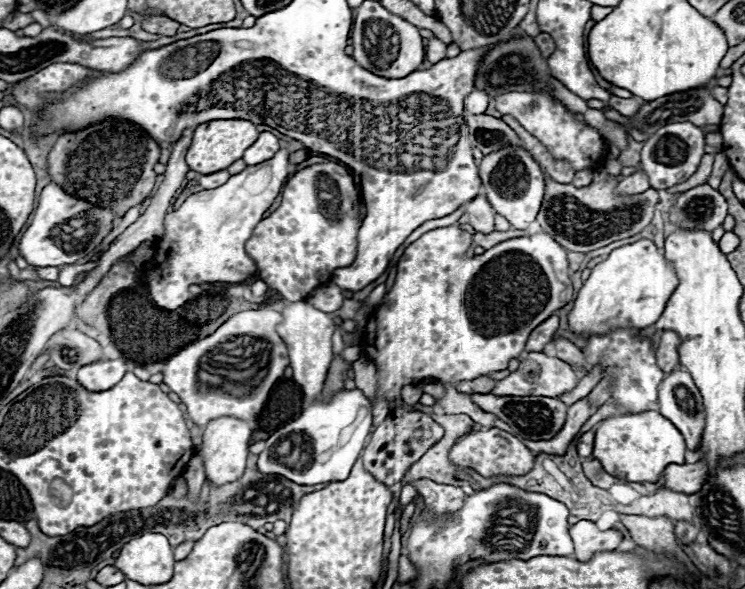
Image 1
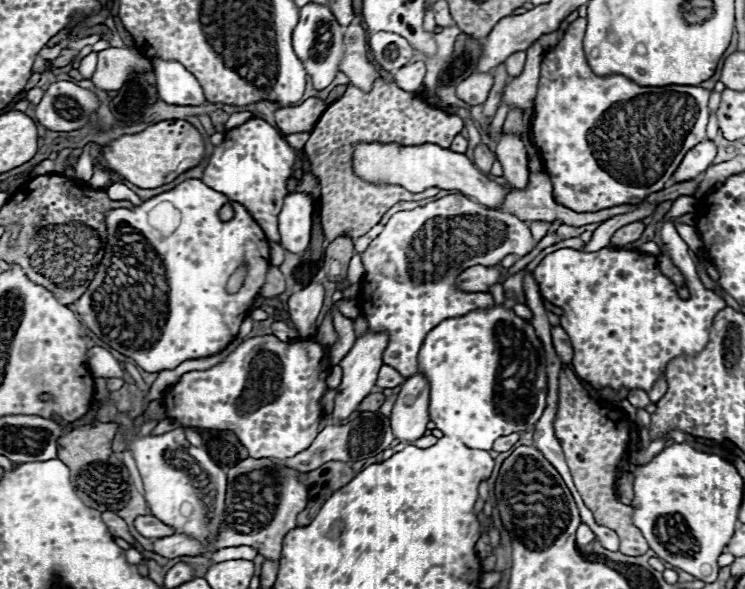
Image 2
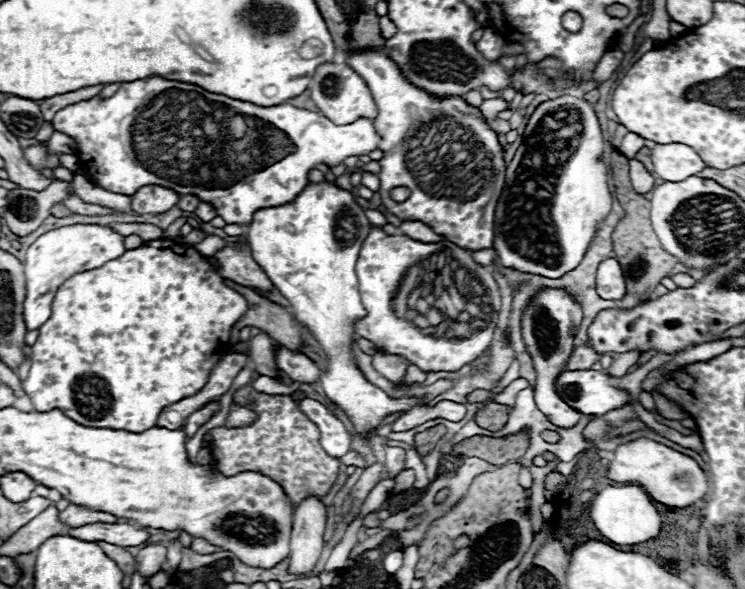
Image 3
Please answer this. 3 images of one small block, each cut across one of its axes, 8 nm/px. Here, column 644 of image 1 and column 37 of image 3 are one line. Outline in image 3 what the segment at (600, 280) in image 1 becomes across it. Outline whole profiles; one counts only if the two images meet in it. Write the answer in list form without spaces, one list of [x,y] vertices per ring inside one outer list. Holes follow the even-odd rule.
[[[72,224],[42,234],[26,252],[24,276],[26,276],[26,300],[24,300],[24,322],[28,330],[40,328],[52,314],[52,302],[62,282],[72,274],[102,266],[106,260],[118,258],[126,252],[124,236],[110,226],[100,224]]]

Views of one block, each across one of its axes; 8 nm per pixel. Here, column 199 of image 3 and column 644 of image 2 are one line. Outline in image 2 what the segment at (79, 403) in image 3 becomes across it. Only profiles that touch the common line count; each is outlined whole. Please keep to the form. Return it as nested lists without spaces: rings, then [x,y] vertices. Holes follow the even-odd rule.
[[[562,248],[548,254],[536,270],[534,280],[538,282],[540,294],[556,308],[562,308],[560,326],[570,336],[574,348],[572,368],[576,376],[588,382],[594,390],[612,388],[614,392],[618,392],[620,388],[642,388],[644,392],[650,392],[656,380],[662,378],[670,360],[678,356],[696,356],[698,352],[702,352],[702,348],[706,348],[712,320],[726,306],[726,302],[712,290],[705,288],[701,280],[696,282],[698,286],[690,286],[690,298],[682,300],[676,292],[674,282],[660,272],[656,256],[644,254],[640,250],[602,248],[594,254]],[[606,288],[614,288],[614,296],[610,296]]]

